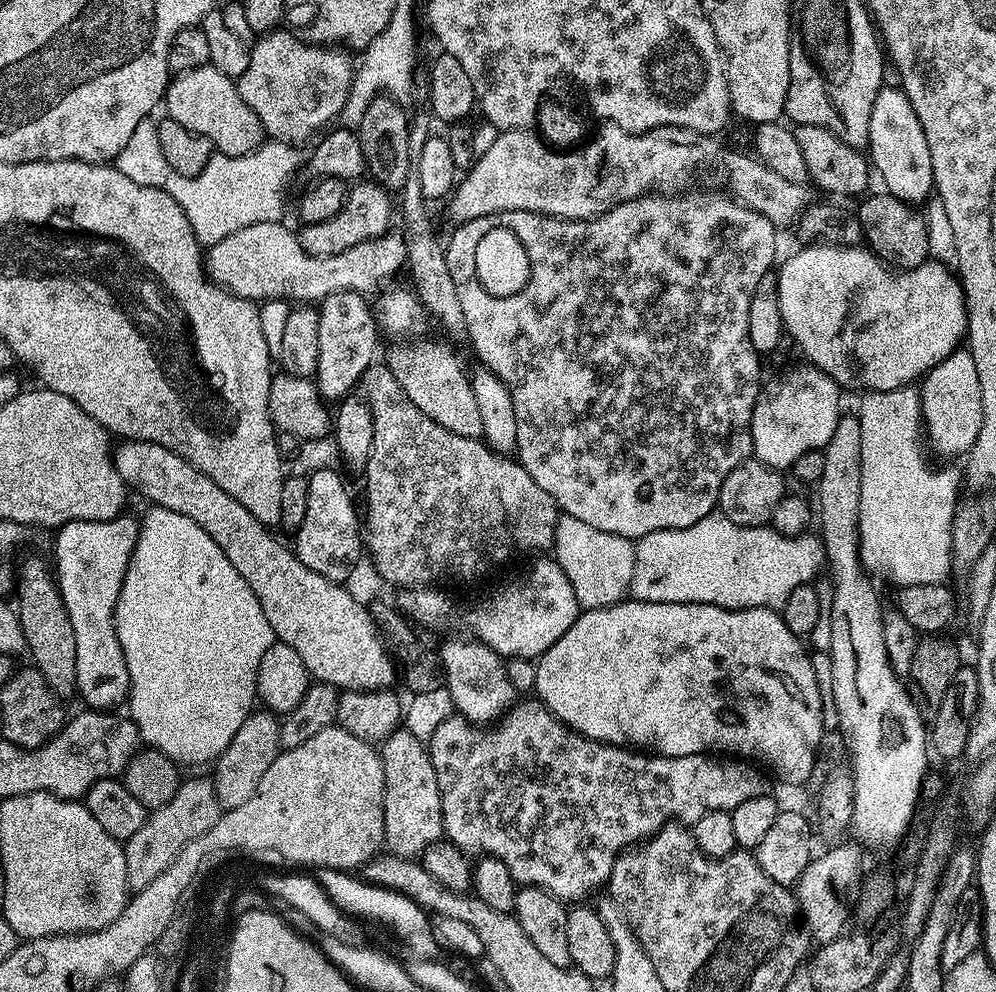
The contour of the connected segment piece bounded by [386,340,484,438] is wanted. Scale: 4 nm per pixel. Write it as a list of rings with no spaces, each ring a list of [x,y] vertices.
[[[424,340],[421,344],[412,344],[409,348],[392,348],[386,357],[388,369],[398,378],[398,386],[406,390],[406,398],[426,414],[426,418],[434,418],[438,426],[446,426],[454,434],[462,434],[466,438],[480,438],[484,435],[484,423],[482,422],[482,410],[478,410],[478,398],[474,398],[474,390],[469,373],[464,373],[460,360],[444,345],[436,340]]]

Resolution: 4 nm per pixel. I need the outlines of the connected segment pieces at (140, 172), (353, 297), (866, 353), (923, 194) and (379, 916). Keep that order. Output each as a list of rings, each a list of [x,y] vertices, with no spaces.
[[[152,118],[138,122],[130,142],[126,142],[116,156],[114,166],[126,174],[126,178],[134,178],[134,182],[147,188],[160,188],[170,194],[170,198],[182,206],[186,218],[190,218],[190,226],[201,245],[222,242],[226,234],[234,234],[234,230],[242,230],[242,226],[254,226],[254,222],[274,222],[283,217],[284,195],[300,166],[299,147],[269,139],[242,157],[213,155],[210,165],[212,180],[189,178],[177,174],[170,162],[166,162],[162,146],[158,146],[156,126],[157,121]]]
[[[339,292],[319,301],[318,366],[314,383],[325,401],[343,400],[359,385],[364,371],[377,359],[376,343],[382,336],[373,305],[364,300],[367,299],[359,292]]]
[[[819,242],[809,243],[801,252],[796,252],[784,265],[779,265],[775,273],[776,293],[778,294],[778,306],[780,307],[780,318],[784,323],[784,331],[787,339],[796,340],[798,347],[804,351],[803,359],[812,364],[818,370],[822,370],[832,378],[841,389],[860,388],[869,392],[885,392],[895,388],[909,387],[913,382],[919,381],[925,372],[930,371],[938,362],[942,362],[951,352],[957,351],[965,339],[968,327],[966,326],[966,306],[964,295],[960,289],[959,279],[951,271],[948,272],[943,263],[925,262],[907,270],[893,270],[885,265],[884,261],[873,256],[867,247],[857,246],[854,248],[840,248],[836,244],[822,244]]]
[[[885,86],[874,98],[874,106],[870,110],[870,138],[866,152],[875,175],[877,172],[881,182],[888,187],[885,188],[887,195],[904,200],[913,206],[923,205],[933,195],[930,146],[926,146],[926,134],[922,134],[922,122],[918,122],[918,114],[914,114],[914,106],[910,106],[910,98],[906,98],[903,88]]]
[[[317,868],[314,877],[333,903],[348,916],[359,918],[364,922],[378,920],[385,924],[398,939],[405,940],[412,947],[411,955],[413,957],[422,960],[441,959],[442,949],[429,913],[410,898],[406,898],[401,892],[395,892],[389,888],[379,888],[377,884],[370,884],[351,871],[339,868]]]

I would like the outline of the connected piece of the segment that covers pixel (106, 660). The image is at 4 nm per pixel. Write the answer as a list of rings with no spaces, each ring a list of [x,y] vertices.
[[[121,514],[113,518],[113,520],[75,520],[69,524],[63,524],[55,533],[56,536],[56,564],[54,560],[54,575],[56,584],[60,588],[62,594],[62,602],[66,606],[66,614],[70,614],[70,626],[74,626],[74,650],[76,651],[76,690],[79,699],[84,699],[89,709],[92,710],[112,710],[115,704],[120,704],[129,699],[130,689],[132,686],[132,675],[126,666],[126,658],[122,654],[122,646],[118,642],[118,634],[116,633],[116,603],[120,597],[122,590],[122,582],[126,576],[128,563],[132,557],[132,551],[136,545],[136,540],[140,537],[140,520],[137,517],[128,516],[129,514]]]

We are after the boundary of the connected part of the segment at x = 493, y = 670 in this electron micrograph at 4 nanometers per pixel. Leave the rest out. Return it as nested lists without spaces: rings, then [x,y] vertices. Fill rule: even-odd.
[[[475,638],[468,640],[448,640],[438,648],[440,665],[444,667],[446,693],[452,699],[457,713],[471,724],[491,725],[500,719],[513,704],[517,703],[518,693],[510,686],[506,674],[506,660],[501,653],[486,646]]]

